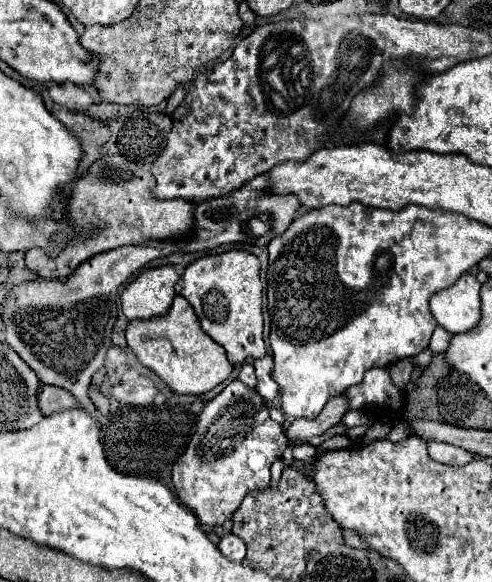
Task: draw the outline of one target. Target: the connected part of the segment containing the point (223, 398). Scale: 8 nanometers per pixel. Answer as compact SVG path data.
M232 381L204 405L196 431L174 465L172 481L178 499L196 513L202 525L222 525L226 519L232 519L248 493L268 487L270 467L276 459L284 457L286 447L284 427L272 421L262 395L242 381Z

